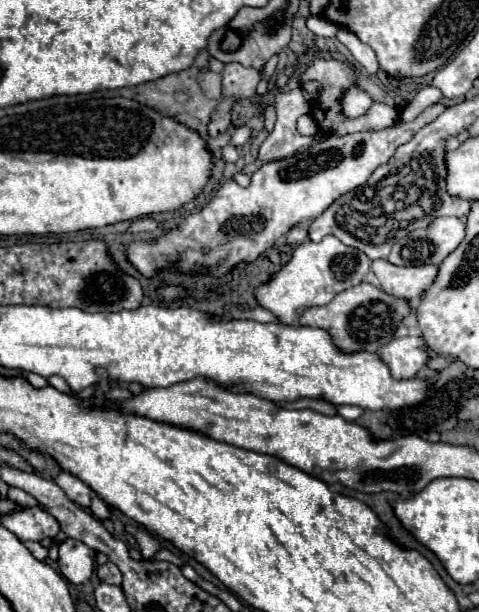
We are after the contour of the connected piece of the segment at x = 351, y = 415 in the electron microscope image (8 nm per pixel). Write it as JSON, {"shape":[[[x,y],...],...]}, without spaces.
{"shape":[[[336,405],[336,413],[340,417],[344,417],[346,421],[356,421],[364,413],[364,409],[356,407],[356,405]]]}

